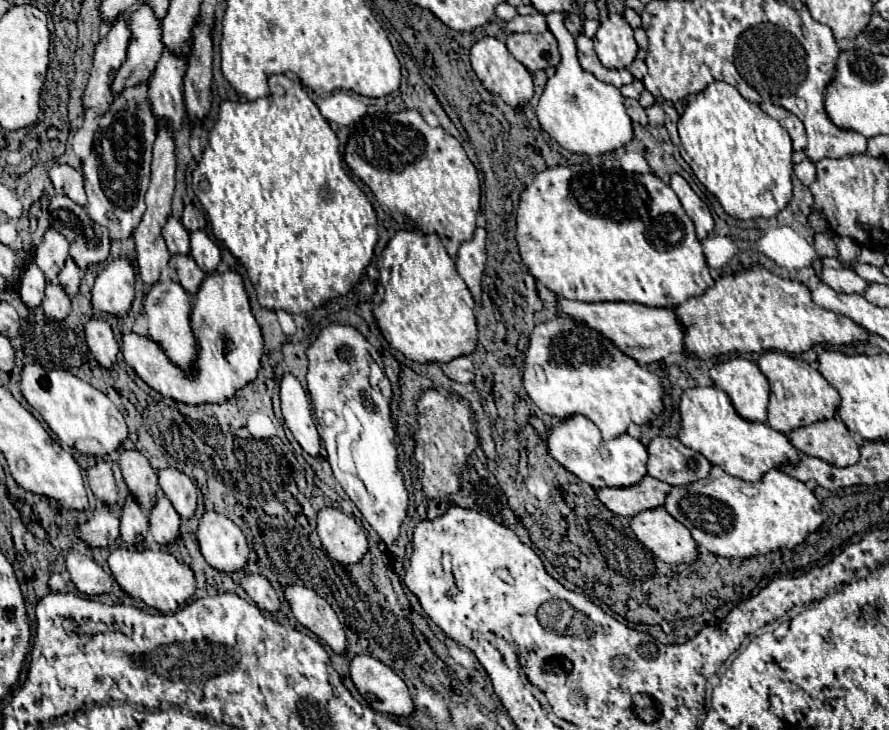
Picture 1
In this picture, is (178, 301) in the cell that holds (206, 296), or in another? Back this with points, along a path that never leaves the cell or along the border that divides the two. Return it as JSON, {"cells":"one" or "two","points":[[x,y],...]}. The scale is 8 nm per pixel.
{"cells":"two","points":[[196,354],[196,339],[193,337],[189,321],[192,296]]}

